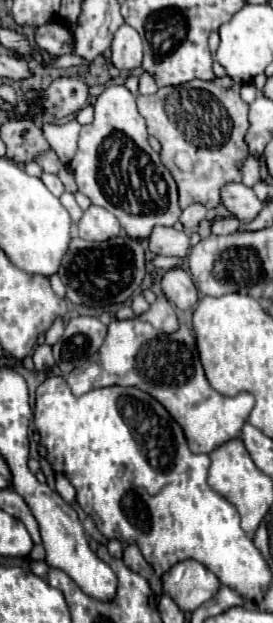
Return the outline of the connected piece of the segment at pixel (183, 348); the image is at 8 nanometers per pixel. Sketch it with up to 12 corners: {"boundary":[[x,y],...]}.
{"boundary":[[110,323],[68,375],[76,397],[110,385],[150,393],[192,453],[240,437],[250,393],[210,387],[194,333]]}

